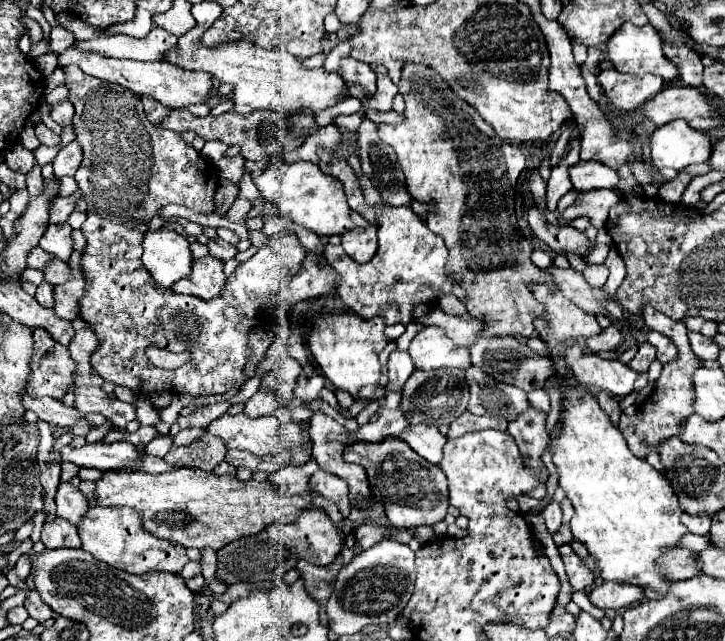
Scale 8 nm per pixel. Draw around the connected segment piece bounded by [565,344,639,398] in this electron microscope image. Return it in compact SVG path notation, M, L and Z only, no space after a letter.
M579 344L569 346L565 350L565 358L581 386L591 388L593 392L605 390L615 398L629 396L639 376L639 372L631 370L627 364L621 364L619 360L603 360L595 354L585 356Z

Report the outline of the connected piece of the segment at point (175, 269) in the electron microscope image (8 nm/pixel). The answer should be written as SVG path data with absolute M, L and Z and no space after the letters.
M157 230L145 236L141 260L159 286L171 288L177 280L191 274L193 254L185 236L175 230Z

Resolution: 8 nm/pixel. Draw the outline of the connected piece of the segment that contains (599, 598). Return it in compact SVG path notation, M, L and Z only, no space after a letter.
M603 582L589 594L589 598L597 608L619 610L643 600L643 588L621 582Z

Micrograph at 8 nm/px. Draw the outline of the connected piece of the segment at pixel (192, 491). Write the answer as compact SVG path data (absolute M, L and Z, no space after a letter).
M179 468L165 474L143 474L143 472L105 472L101 480L95 482L95 502L99 506L129 506L143 516L143 528L155 538L181 544L185 548L211 548L221 550L229 542L261 532L273 522L293 522L299 510L305 508L301 496L285 496L281 490L273 488L271 482L239 482L235 476L215 476L213 472L203 472L199 468Z

